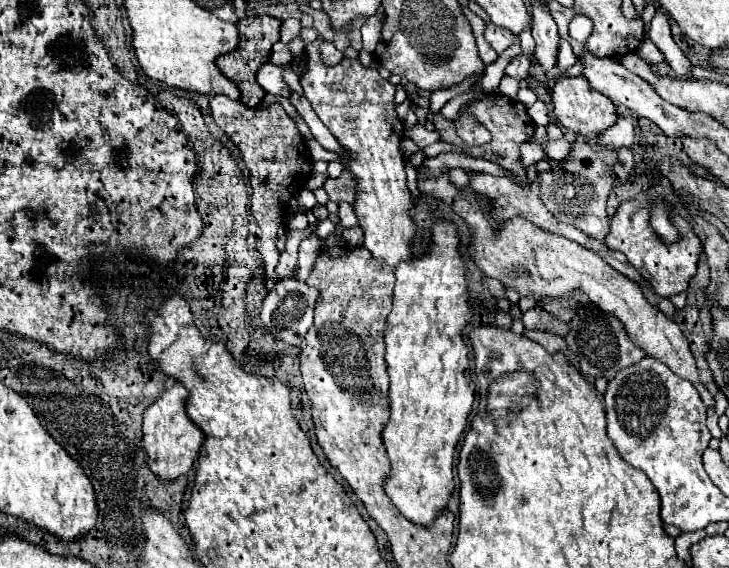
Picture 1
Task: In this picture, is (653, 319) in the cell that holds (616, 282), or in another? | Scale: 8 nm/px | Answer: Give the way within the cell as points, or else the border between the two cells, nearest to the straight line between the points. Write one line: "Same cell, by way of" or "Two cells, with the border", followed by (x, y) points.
Same cell, by way of (631, 302)

